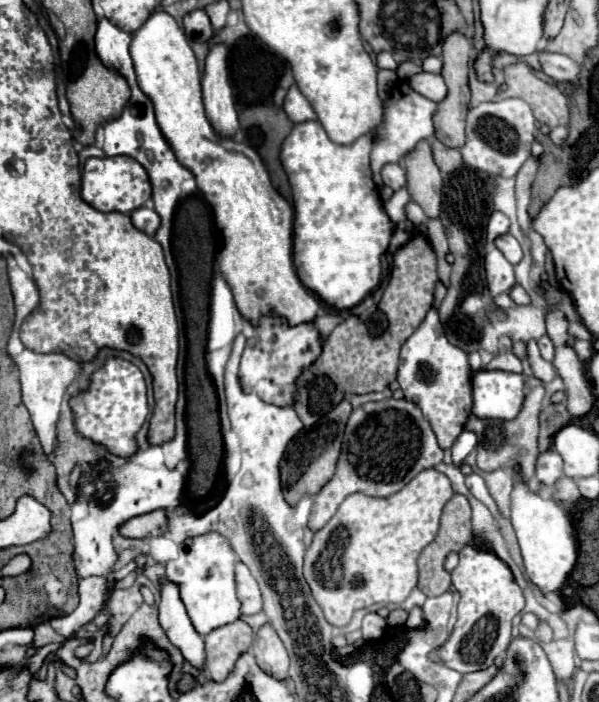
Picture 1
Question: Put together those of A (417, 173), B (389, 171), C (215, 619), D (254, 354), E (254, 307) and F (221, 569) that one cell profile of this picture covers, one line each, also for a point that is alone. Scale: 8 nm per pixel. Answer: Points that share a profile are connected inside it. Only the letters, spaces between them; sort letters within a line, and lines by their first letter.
A
B
C F
D
E

